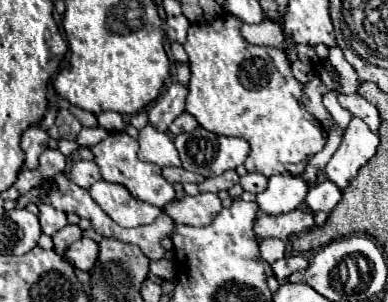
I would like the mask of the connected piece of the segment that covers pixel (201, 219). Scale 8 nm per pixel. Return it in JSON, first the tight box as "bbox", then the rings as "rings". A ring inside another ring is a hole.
{"bbox":[165,194,221,226],"rings":[[[197,194],[185,196],[183,200],[173,200],[165,206],[165,212],[185,226],[209,226],[221,210],[221,200],[217,194]]]}

